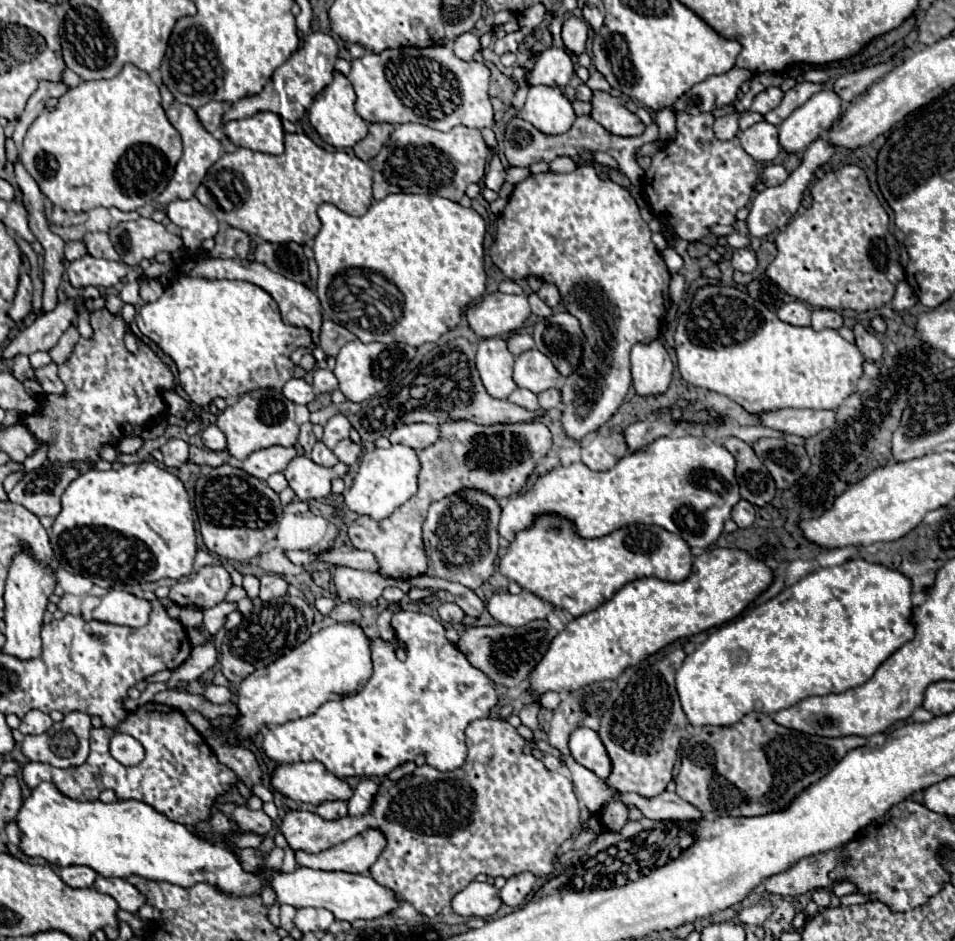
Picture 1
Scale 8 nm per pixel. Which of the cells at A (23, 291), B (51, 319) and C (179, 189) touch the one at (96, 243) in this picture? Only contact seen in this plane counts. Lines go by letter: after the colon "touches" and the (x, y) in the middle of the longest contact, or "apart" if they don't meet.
A: apart
B: apart
C: apart

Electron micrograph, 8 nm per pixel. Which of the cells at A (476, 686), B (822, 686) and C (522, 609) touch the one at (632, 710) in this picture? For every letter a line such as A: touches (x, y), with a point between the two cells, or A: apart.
A: apart
B: touches (677, 691)
C: apart

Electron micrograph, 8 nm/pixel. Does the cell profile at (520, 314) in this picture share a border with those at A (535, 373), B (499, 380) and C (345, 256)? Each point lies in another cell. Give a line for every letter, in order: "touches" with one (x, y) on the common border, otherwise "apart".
A: apart
B: touches (493, 337)
C: touches (470, 305)

